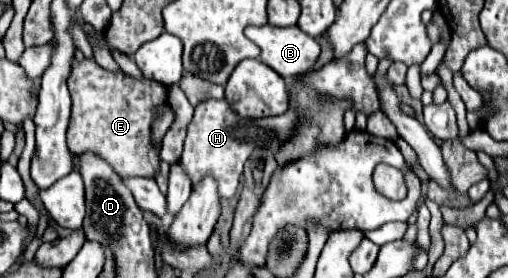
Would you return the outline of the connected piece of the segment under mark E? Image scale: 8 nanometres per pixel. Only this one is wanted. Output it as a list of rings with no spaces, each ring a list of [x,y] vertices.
[[[82,60],[72,64],[72,74],[68,78],[68,90],[72,96],[72,122],[68,126],[68,148],[74,156],[84,152],[100,154],[122,178],[130,176],[154,176],[158,172],[158,150],[150,142],[150,124],[158,106],[166,102],[166,86],[152,80],[134,80],[124,72],[108,72],[94,60]]]

